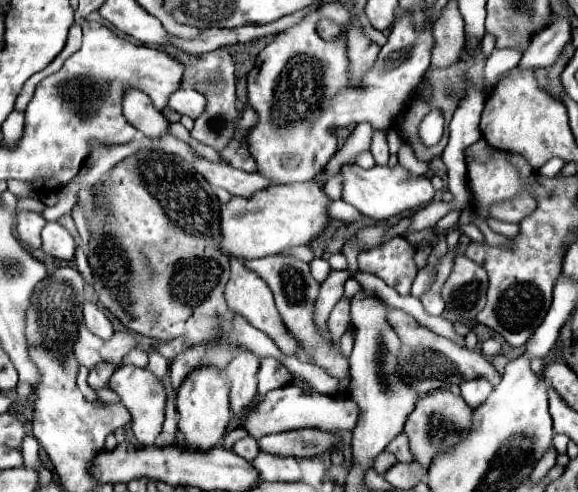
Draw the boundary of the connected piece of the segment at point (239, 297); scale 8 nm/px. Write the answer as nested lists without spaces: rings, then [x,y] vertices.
[[[230,258],[230,266],[232,266],[232,272],[230,272],[230,280],[228,280],[228,286],[226,286],[226,302],[228,302],[228,308],[240,316],[244,316],[252,326],[256,326],[258,330],[266,332],[274,342],[276,346],[284,352],[284,354],[294,354],[296,352],[296,342],[292,340],[292,336],[288,334],[288,330],[284,328],[282,324],[282,318],[274,306],[274,298],[272,298],[272,292],[268,288],[268,284],[250,268],[246,268],[242,264],[240,258]]]

